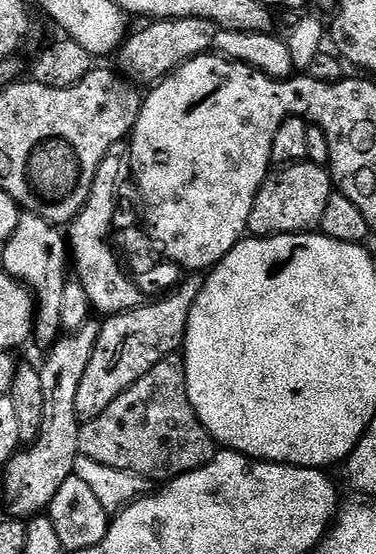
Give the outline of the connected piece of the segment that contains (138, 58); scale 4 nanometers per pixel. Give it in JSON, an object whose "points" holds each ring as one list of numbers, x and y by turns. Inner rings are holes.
{"points":[[199,18,159,19,145,26,148,27,134,36,129,35,116,54,121,75,128,82,142,88,157,85,188,59,211,51,219,32,218,26,210,20]]}

